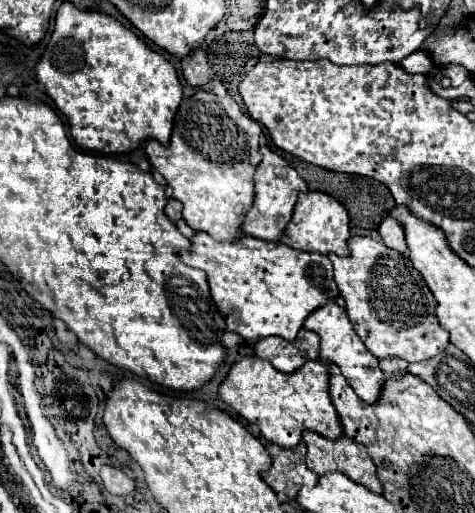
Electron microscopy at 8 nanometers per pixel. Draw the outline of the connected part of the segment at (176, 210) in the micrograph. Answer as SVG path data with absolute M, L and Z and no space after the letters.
M170 198L168 204L166 204L166 216L168 216L172 222L178 222L178 220L182 218L182 204L180 204L178 200Z

